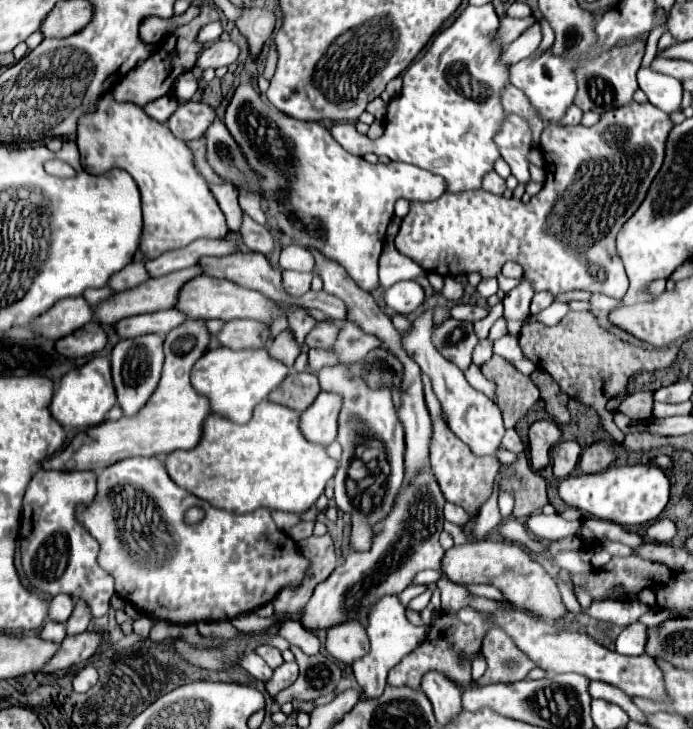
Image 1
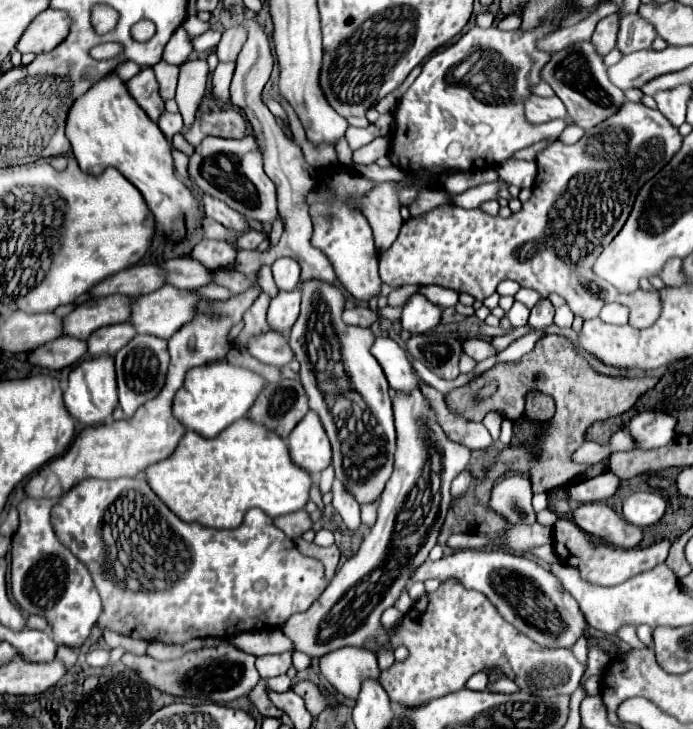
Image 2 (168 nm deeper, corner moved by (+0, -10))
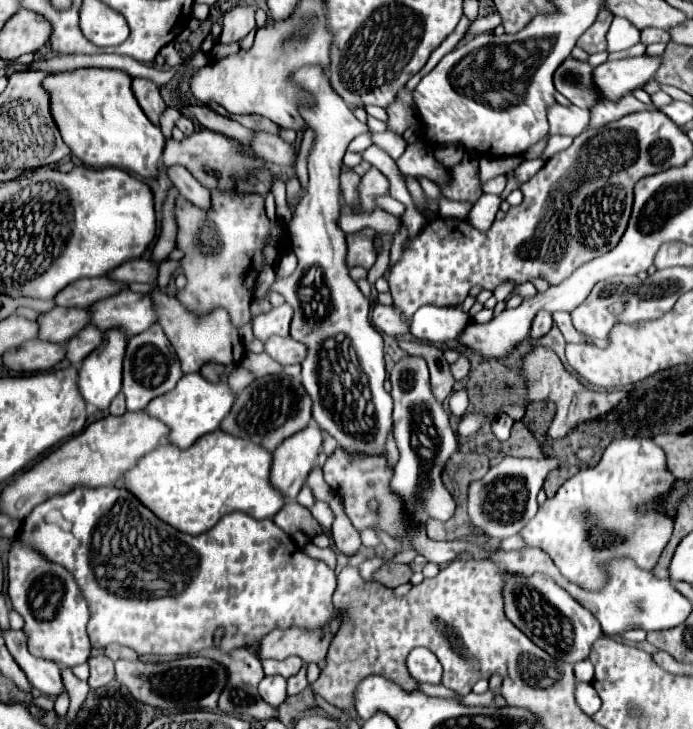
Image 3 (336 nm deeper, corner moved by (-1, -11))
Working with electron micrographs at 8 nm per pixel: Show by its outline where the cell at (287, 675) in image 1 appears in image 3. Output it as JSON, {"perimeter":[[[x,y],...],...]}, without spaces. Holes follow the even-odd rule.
{"perimeter":[[[269,676],[269,678],[263,678],[259,682],[259,696],[273,708],[279,708],[287,694],[285,694],[285,688],[287,688],[287,680],[281,678],[281,676]]]}

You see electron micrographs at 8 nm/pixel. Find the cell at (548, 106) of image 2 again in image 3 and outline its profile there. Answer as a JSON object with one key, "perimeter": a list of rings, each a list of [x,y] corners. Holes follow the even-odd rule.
{"perimeter":[[[553,106],[549,108],[549,124],[551,124],[551,136],[553,134],[567,134],[567,136],[579,136],[583,130],[587,130],[591,122],[591,112],[577,106]]]}

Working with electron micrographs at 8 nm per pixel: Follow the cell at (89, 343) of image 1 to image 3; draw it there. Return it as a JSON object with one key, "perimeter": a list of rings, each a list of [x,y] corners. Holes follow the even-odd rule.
{"perimeter":[[[29,340],[19,348],[3,354],[3,364],[15,372],[43,372],[51,370],[65,358],[65,348],[41,340]]]}

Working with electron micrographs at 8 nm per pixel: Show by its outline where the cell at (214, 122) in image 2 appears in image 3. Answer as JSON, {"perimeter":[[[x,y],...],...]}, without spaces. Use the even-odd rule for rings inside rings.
{"perimeter":[[[257,132],[257,138],[253,142],[253,152],[277,166],[289,166],[289,168],[295,166],[297,154],[295,154],[293,144],[287,144],[279,136],[273,136],[273,134]]]}

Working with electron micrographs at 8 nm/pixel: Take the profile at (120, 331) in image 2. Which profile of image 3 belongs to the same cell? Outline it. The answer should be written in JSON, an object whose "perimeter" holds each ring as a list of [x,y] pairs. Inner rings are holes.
{"perimeter":[[[95,326],[81,328],[81,332],[77,332],[71,340],[65,342],[65,358],[71,364],[81,364],[83,358],[101,344],[101,338],[103,334]]]}

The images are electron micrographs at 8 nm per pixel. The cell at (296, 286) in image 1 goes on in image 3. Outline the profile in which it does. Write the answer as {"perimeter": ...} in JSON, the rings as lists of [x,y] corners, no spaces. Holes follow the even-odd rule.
{"perimeter":[[[283,304],[279,308],[271,308],[265,314],[253,318],[253,334],[257,340],[267,342],[271,336],[289,336],[289,324],[293,318],[293,308]]]}

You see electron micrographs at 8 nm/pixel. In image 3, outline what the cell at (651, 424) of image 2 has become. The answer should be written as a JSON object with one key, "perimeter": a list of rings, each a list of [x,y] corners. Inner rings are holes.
{"perimeter":[[[651,438],[613,440],[593,468],[579,470],[571,476],[553,498],[547,498],[537,516],[519,532],[531,548],[545,550],[563,576],[583,588],[601,588],[605,574],[601,562],[629,556],[637,566],[651,570],[661,556],[665,542],[673,532],[673,520],[659,512],[659,504],[673,490],[675,476],[667,466],[665,452]],[[591,528],[605,528],[615,536],[615,544],[595,548],[589,540]]]}

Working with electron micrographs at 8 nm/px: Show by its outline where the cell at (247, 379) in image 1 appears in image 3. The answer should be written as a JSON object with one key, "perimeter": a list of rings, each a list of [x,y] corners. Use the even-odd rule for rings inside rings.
{"perimeter":[[[185,374],[171,392],[157,396],[153,402],[147,404],[147,408],[143,412],[147,412],[151,418],[161,420],[169,428],[167,442],[185,450],[191,444],[195,444],[195,440],[201,438],[203,434],[209,434],[219,428],[221,420],[229,414],[233,400],[235,400],[235,396],[233,396],[231,388],[227,386],[227,382],[213,384],[213,382],[203,380],[199,374]]]}

